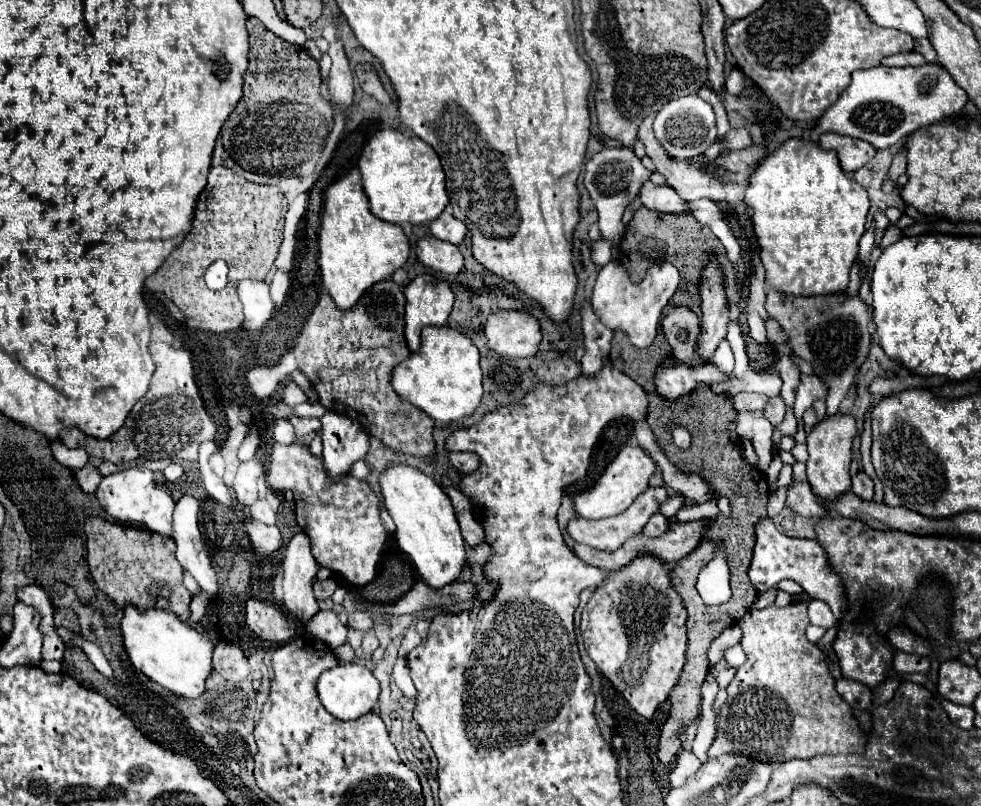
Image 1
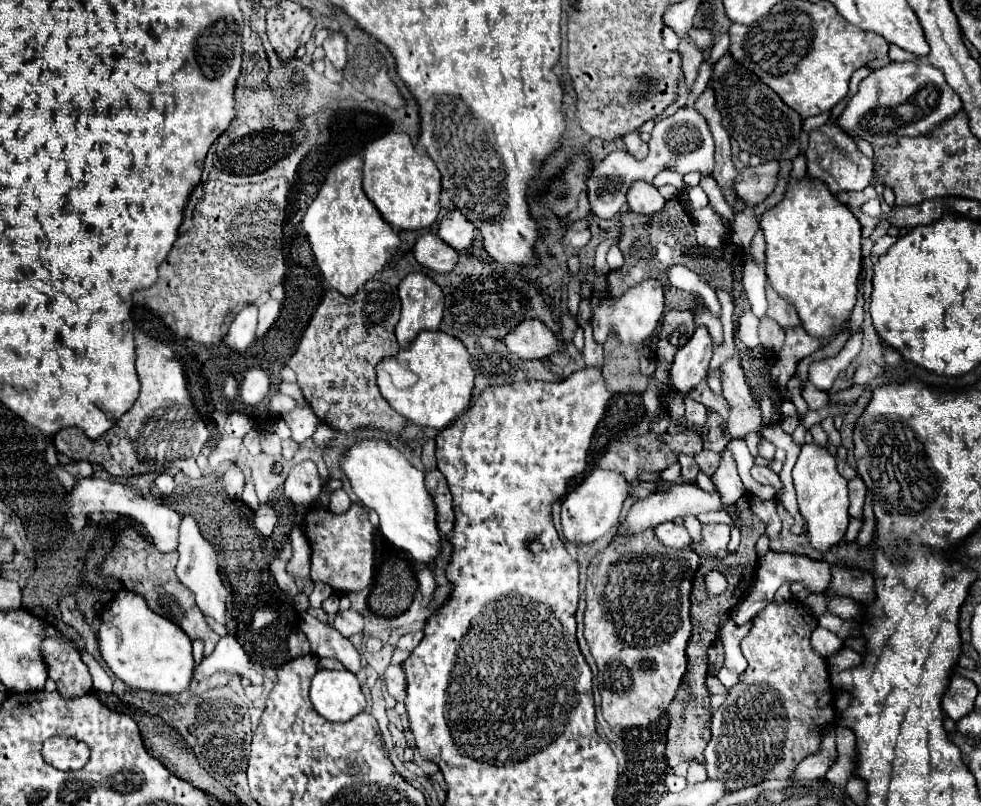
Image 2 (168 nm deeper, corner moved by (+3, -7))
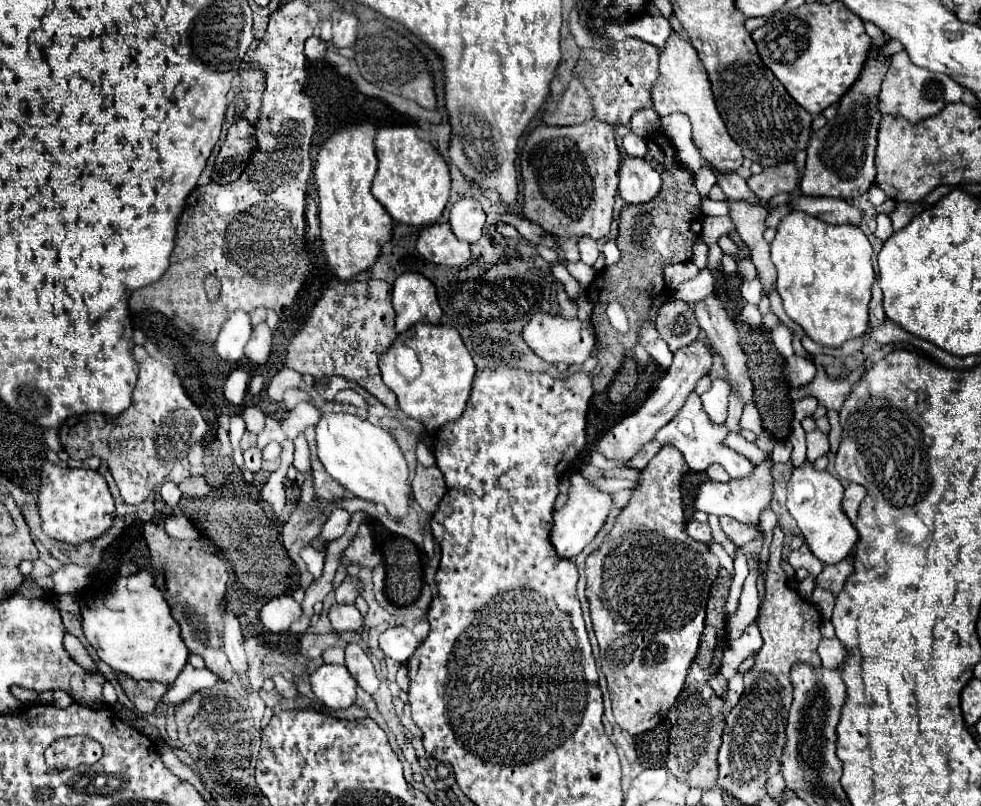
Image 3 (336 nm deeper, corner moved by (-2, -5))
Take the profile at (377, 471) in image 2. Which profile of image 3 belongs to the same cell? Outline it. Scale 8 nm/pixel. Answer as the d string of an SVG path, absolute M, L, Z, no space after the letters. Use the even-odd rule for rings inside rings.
M323 413L315 425L315 441L319 461L323 463L327 473L337 479L345 489L349 489L361 499L383 503L395 521L407 515L411 503L411 489L407 483L407 461L399 445L385 429L375 427L357 415Z

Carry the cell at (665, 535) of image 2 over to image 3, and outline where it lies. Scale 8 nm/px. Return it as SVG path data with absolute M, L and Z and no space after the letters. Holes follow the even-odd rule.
M691 521L687 523L685 531L695 539L695 541L701 541L701 543L711 543L713 541L713 533L711 533L711 527L709 523L699 523L699 521Z

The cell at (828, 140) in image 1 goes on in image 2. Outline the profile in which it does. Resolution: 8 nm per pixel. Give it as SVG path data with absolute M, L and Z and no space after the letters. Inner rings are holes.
M822 125L820 129L810 133L810 145L806 149L808 173L814 179L824 181L830 191L862 191L874 177L874 163L856 147L854 139L842 133L836 125Z

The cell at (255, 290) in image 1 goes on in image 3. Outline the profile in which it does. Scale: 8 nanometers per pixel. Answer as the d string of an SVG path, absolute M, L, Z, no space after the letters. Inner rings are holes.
M243 311L231 313L231 317L223 323L219 337L215 341L215 353L229 363L235 363L243 357L243 347L247 345L251 335L251 319Z

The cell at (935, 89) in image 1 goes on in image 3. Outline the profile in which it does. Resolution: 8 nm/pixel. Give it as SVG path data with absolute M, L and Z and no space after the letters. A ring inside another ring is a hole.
M905 51L895 53L891 59L891 67L883 79L883 87L879 93L879 109L883 115L903 115L911 123L919 123L921 119L931 117L933 113L939 113L947 101L957 103L963 99L963 87L955 83L951 77L943 73L933 73L929 69L917 67Z

